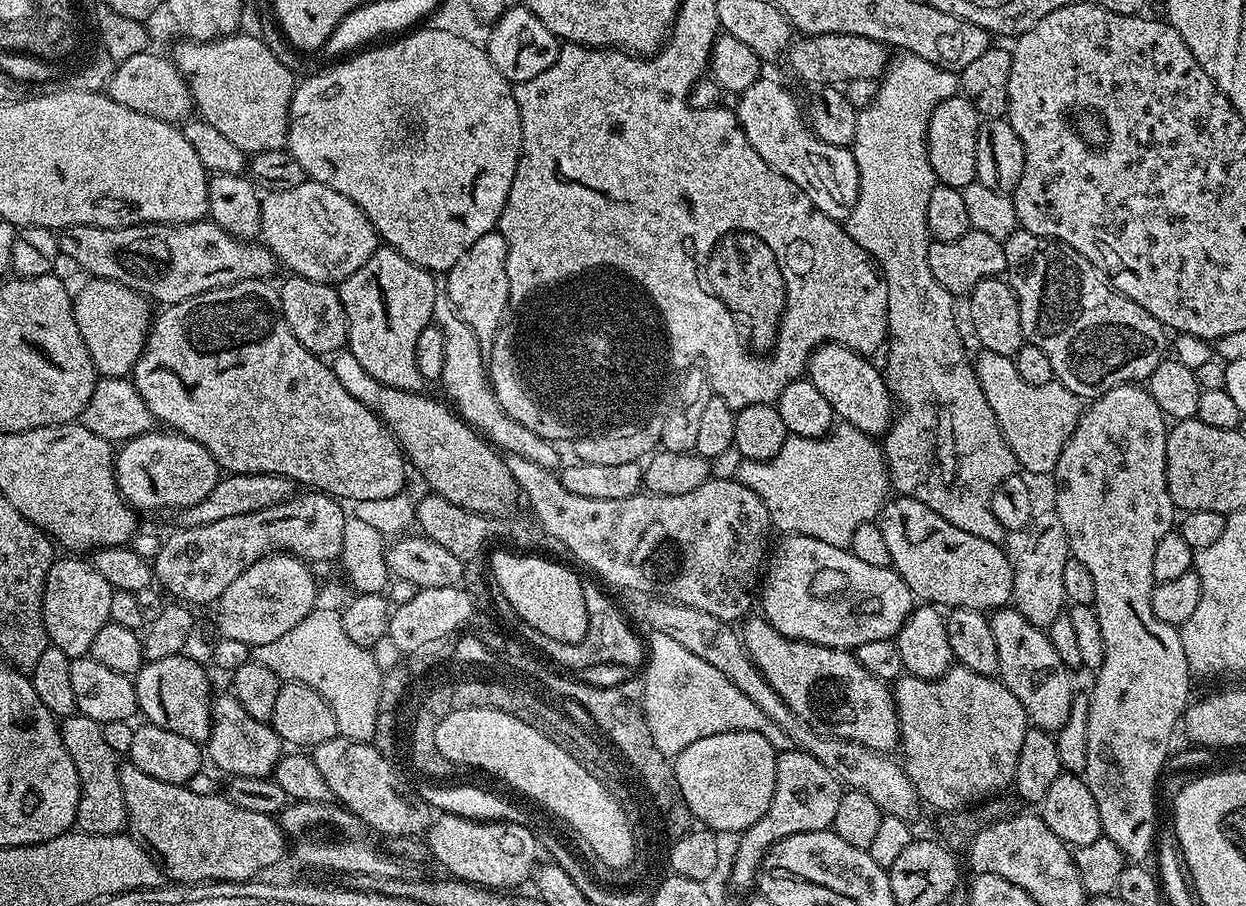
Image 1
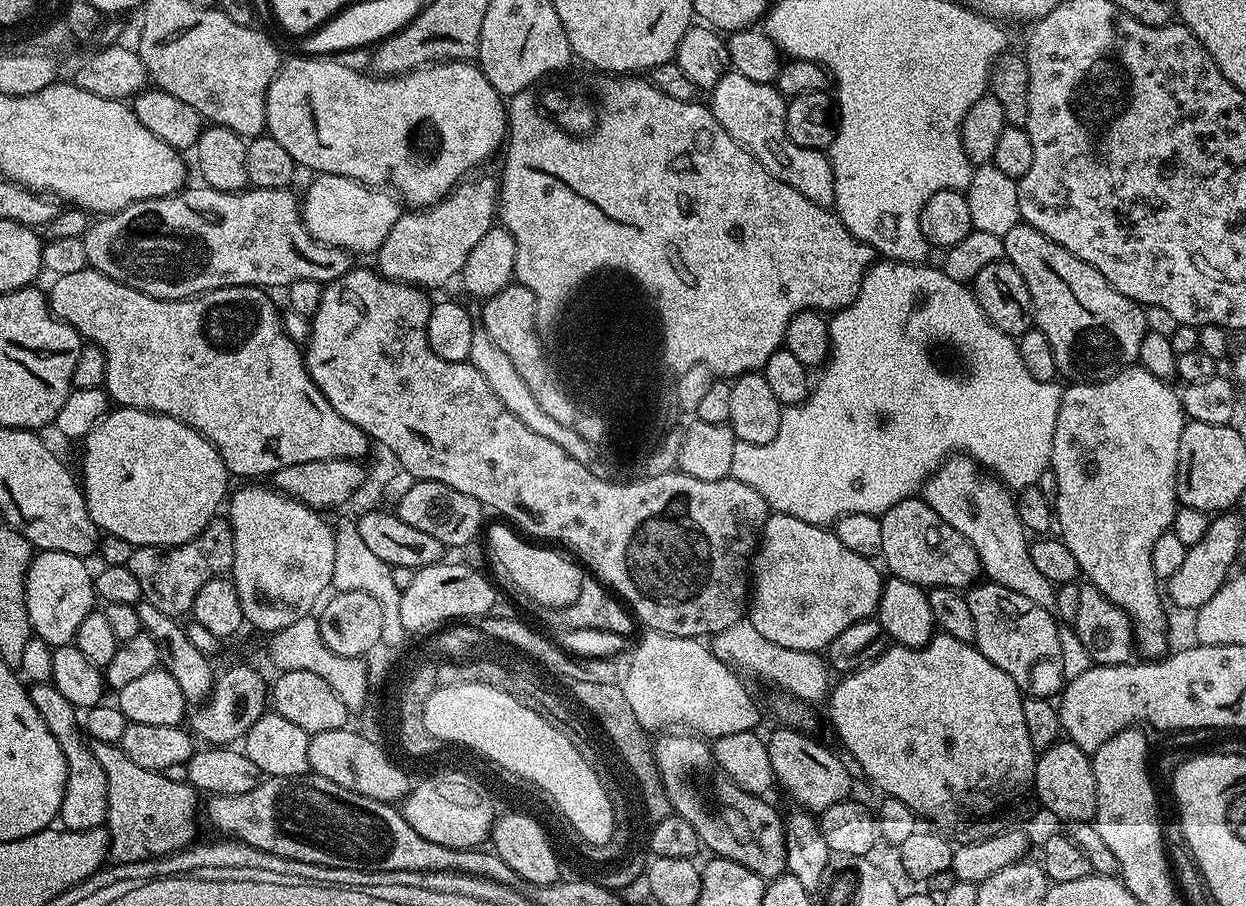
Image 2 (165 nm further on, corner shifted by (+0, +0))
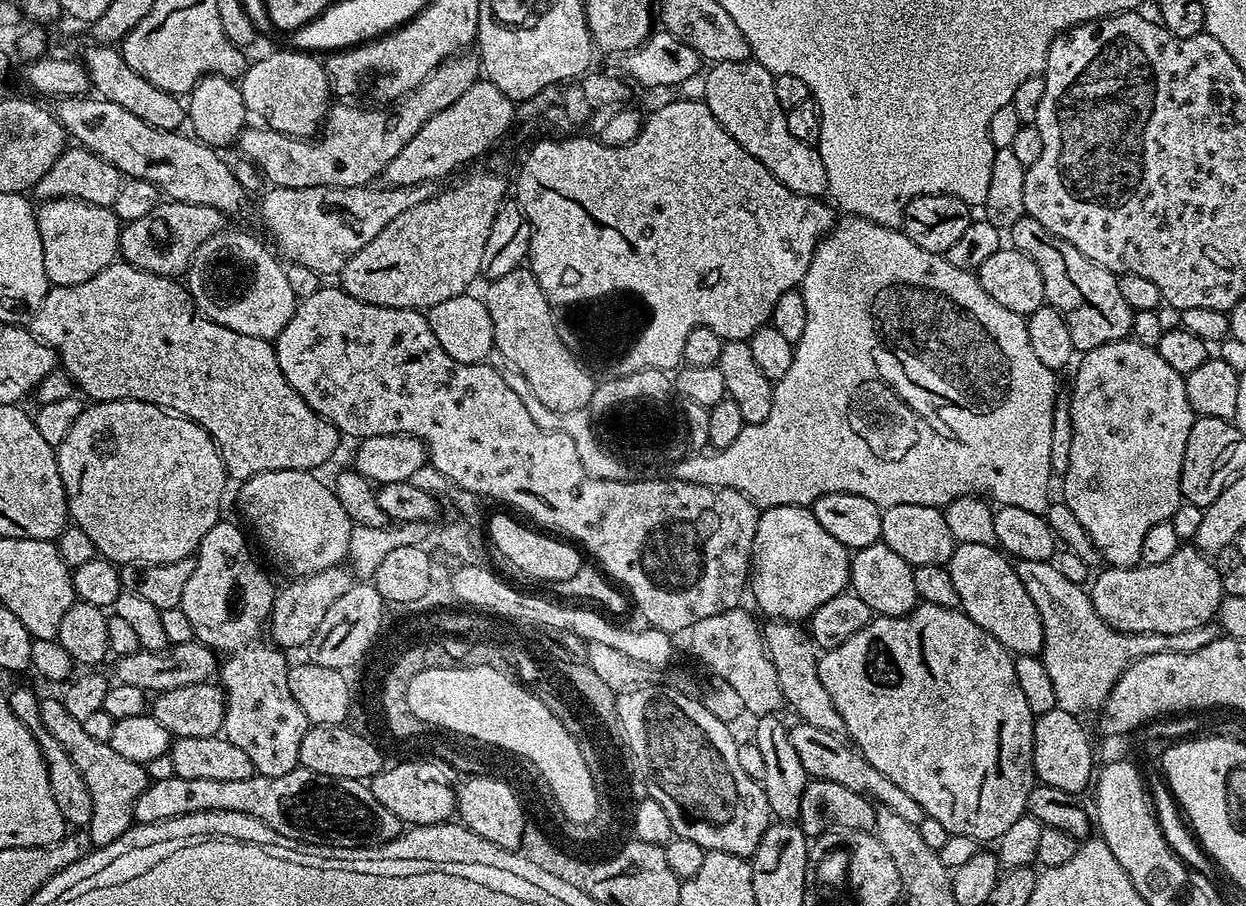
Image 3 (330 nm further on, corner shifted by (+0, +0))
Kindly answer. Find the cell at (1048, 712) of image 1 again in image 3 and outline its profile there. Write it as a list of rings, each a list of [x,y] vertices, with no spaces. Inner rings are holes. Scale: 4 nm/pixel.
[[[957,544],[946,565],[954,587],[958,589],[960,608],[982,630],[986,630],[1002,647],[1016,656],[1043,653],[1044,631],[1038,606],[1026,594],[1013,561],[999,547],[990,544]]]

